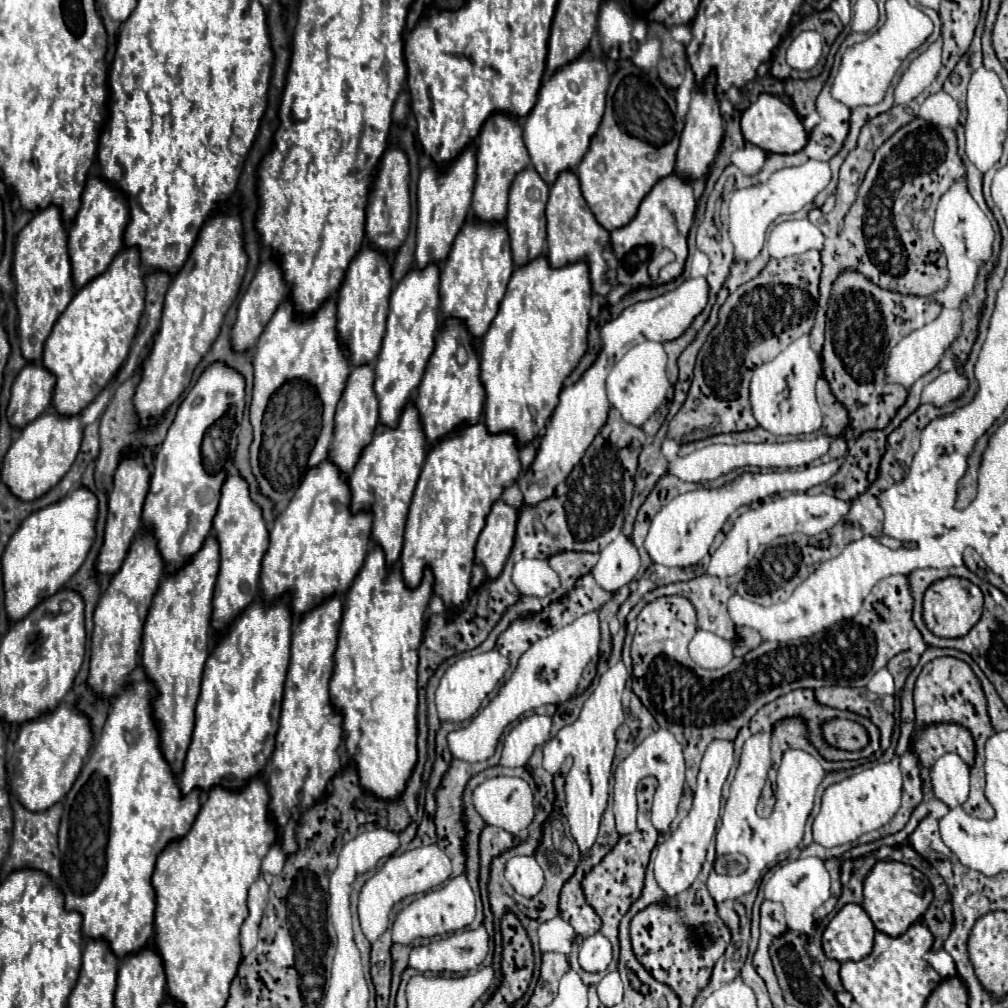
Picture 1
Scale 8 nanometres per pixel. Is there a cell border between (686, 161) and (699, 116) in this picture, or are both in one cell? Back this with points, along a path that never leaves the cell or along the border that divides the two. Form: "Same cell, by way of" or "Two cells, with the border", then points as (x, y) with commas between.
Same cell, by way of (688, 161)

